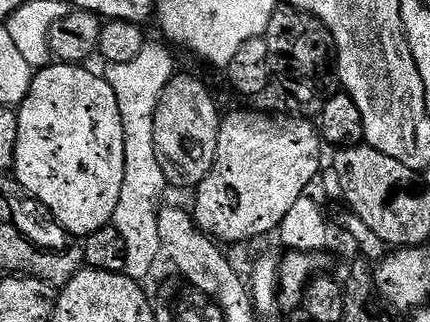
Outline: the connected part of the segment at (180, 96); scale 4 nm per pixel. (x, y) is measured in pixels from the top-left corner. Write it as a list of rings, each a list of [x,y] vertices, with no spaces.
[[[179,72],[169,80],[157,104],[153,120],[153,140],[161,168],[172,187],[198,187],[213,168],[220,121],[221,109],[215,103],[210,88],[201,79]]]

